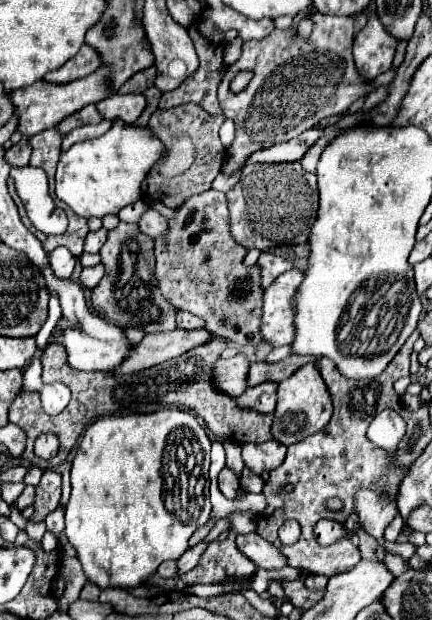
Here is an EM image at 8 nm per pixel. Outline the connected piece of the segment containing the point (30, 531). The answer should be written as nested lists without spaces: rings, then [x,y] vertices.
[[[27,519],[25,523],[25,531],[31,539],[35,541],[41,541],[43,539],[43,533],[45,533],[45,523],[43,521],[33,521],[33,519]]]

